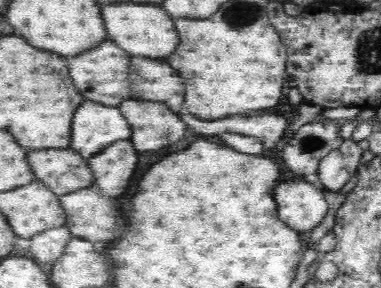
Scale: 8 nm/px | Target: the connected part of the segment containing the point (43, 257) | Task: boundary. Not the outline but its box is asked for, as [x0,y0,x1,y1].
[26,224,73,268]

